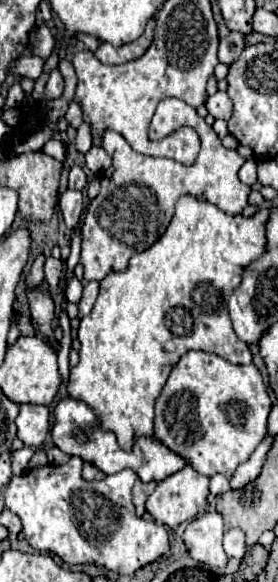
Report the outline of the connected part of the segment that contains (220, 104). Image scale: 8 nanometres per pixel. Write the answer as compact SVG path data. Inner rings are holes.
M217 92L213 96L207 98L207 110L213 118L221 118L221 120L229 120L231 118L231 110L233 110L233 104L231 104L231 98L227 96L227 92Z

